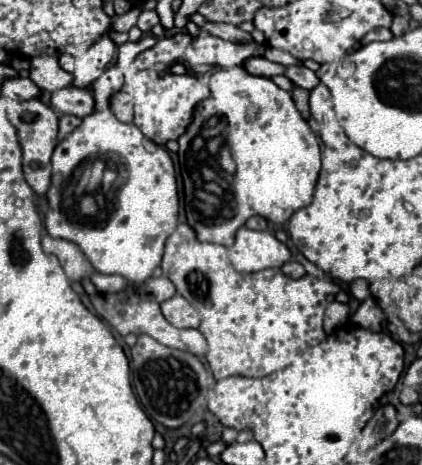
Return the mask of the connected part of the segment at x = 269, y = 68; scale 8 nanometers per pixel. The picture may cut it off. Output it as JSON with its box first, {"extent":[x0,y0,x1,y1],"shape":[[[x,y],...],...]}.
{"extent":[244,57,284,77],"shape":[[[252,57],[244,63],[244,69],[250,73],[250,75],[260,75],[260,77],[274,77],[274,75],[280,75],[284,73],[284,65],[278,65],[278,63],[272,63],[264,57]]]}

